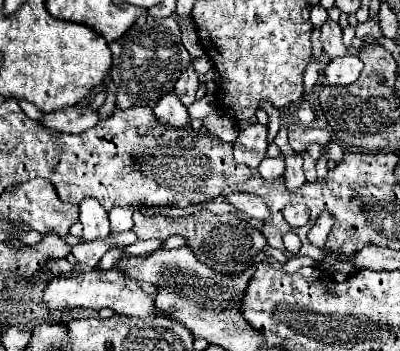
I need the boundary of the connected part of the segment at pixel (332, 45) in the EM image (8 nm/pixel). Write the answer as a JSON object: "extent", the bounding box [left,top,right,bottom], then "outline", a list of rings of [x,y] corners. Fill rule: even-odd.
{"extent":[320,20,348,60],"outline":[[[326,20],[320,28],[320,42],[322,42],[322,48],[326,52],[326,56],[330,60],[334,58],[342,58],[348,54],[346,46],[342,44],[342,28],[338,22],[332,22],[332,20]]]}

